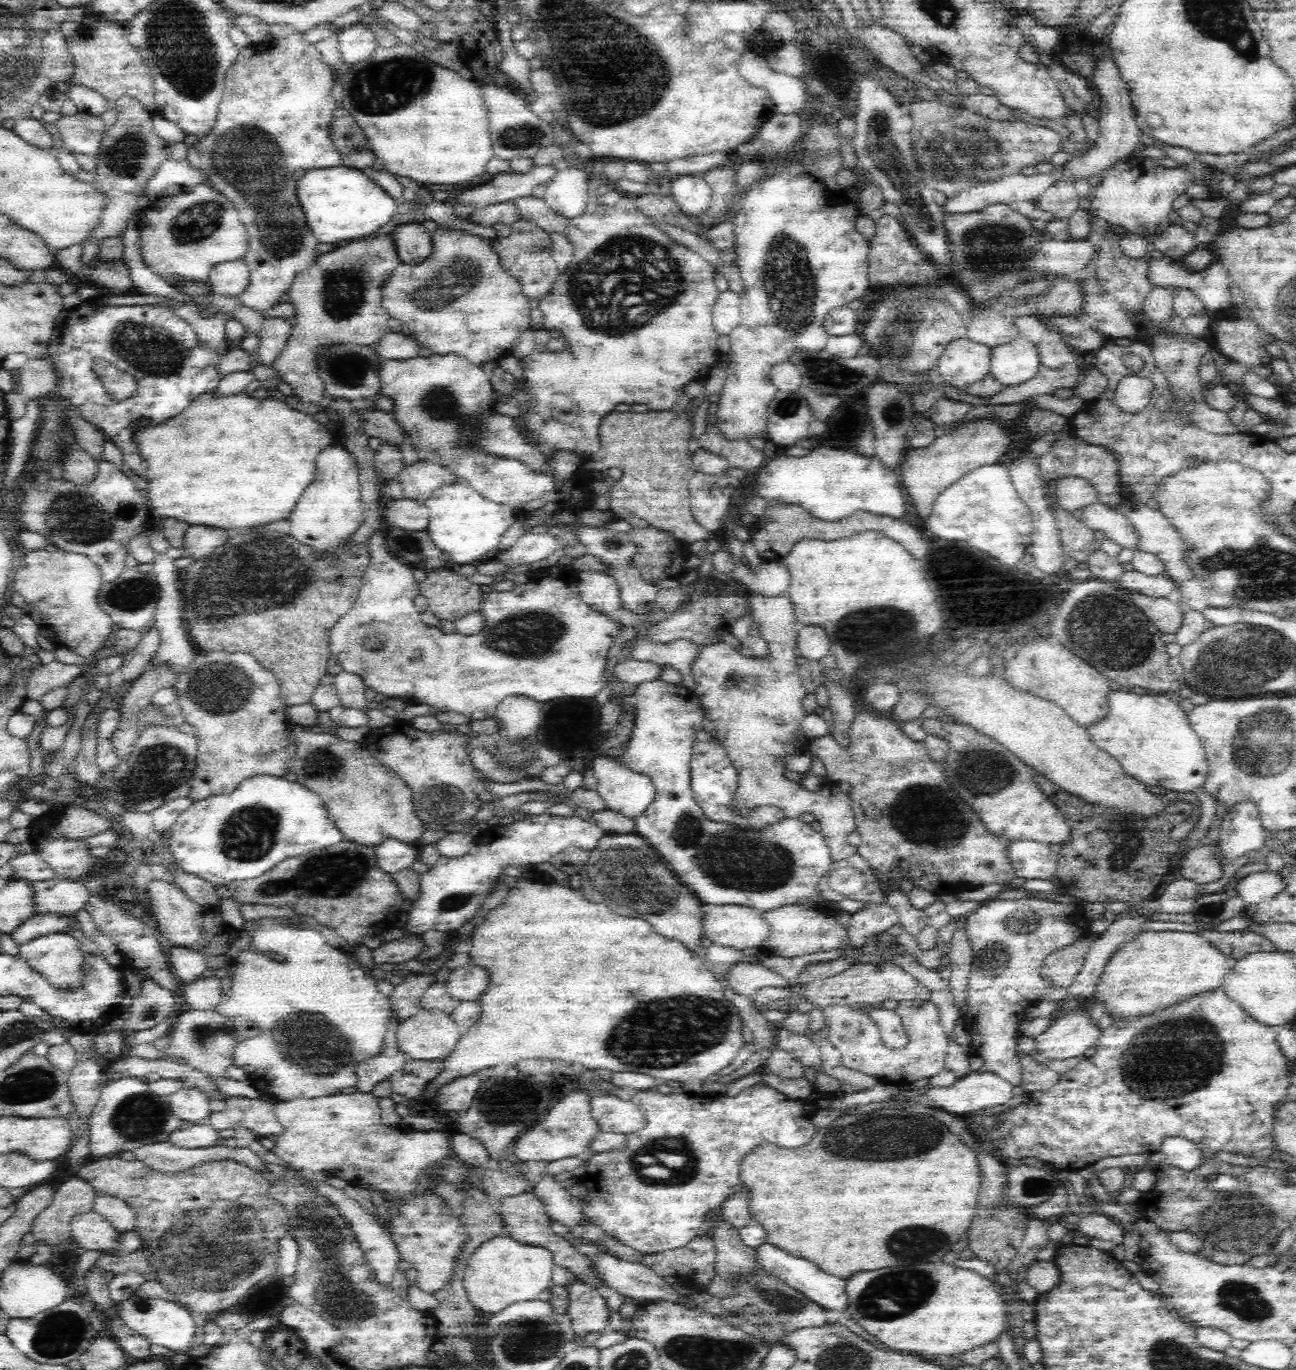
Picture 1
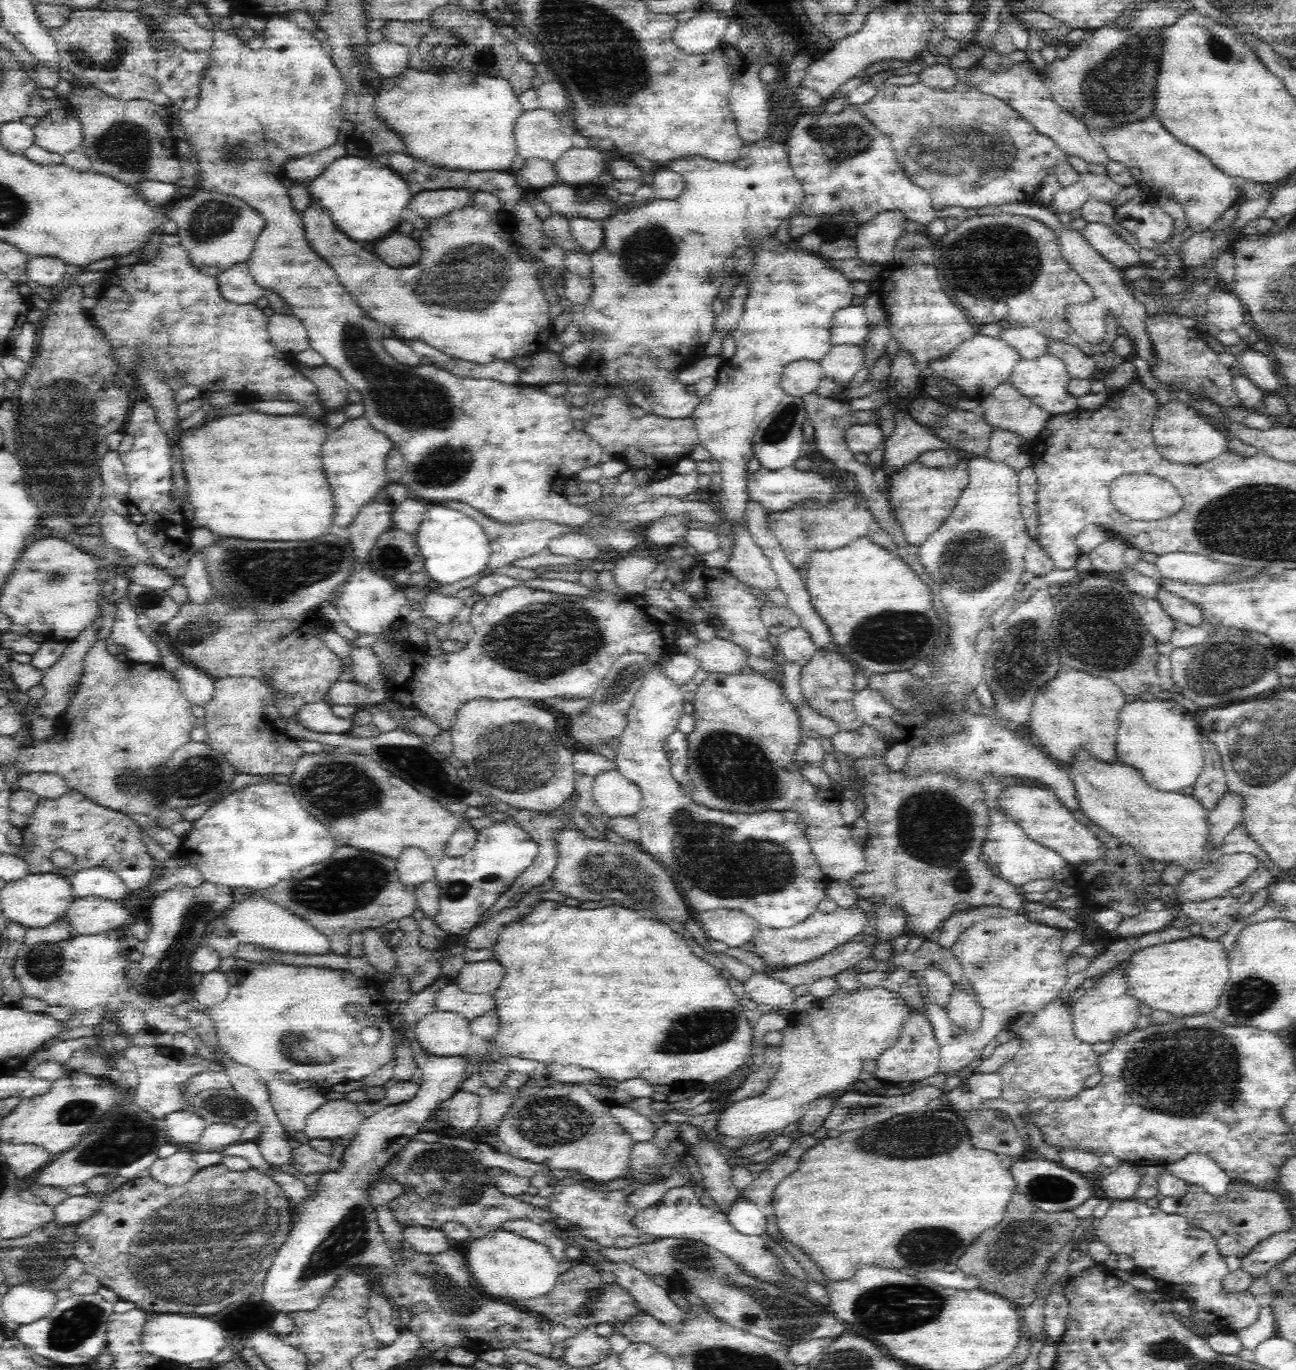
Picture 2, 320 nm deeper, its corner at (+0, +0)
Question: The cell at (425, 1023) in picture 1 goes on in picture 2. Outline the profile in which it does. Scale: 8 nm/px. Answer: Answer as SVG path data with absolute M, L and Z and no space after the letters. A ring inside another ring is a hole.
M436 1010L414 1025L410 1037L430 1055L462 1056L468 1051L471 1030L468 1019L454 1012Z

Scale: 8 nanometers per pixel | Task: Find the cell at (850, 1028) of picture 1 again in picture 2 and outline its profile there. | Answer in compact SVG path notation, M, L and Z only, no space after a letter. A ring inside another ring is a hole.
M916 1010L902 1027L901 1037L896 1048L886 1050L886 1054L877 1059L875 1076L882 1085L909 1084L907 1090L911 1090L914 1084L939 1073L939 1047L930 1021Z

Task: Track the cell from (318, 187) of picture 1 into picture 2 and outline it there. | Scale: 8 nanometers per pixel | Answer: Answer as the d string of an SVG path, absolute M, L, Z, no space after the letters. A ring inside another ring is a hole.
M361 155L338 158L318 178L309 182L311 200L318 201L330 213L340 232L352 241L370 244L397 230L402 210L413 196L409 184L391 168Z

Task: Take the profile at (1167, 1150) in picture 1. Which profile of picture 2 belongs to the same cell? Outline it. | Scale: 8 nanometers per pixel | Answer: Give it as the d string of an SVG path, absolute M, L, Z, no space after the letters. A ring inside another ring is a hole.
M1188 1154L1178 1162L1165 1165L1165 1170L1187 1182L1190 1186L1198 1186L1205 1194L1221 1197L1228 1194L1230 1177L1208 1155Z

